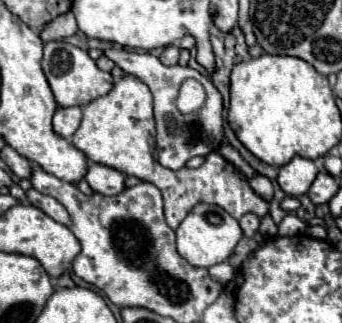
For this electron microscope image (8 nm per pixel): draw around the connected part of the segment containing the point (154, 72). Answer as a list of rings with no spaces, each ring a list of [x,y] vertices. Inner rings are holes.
[[[109,47],[103,49],[105,57],[109,57],[115,65],[119,65],[125,73],[131,73],[135,77],[139,77],[153,93],[153,107],[155,107],[155,125],[157,125],[157,151],[159,151],[159,163],[167,169],[181,169],[185,167],[185,163],[195,157],[195,155],[209,155],[213,151],[217,151],[227,139],[223,133],[223,103],[221,103],[221,93],[215,89],[213,81],[191,69],[191,67],[181,67],[181,65],[173,65],[173,67],[165,67],[157,57],[149,55],[149,53],[133,53],[133,51],[125,51],[121,47]],[[193,77],[197,79],[207,93],[207,101],[203,105],[203,109],[195,115],[195,117],[185,117],[181,115],[181,111],[175,107],[175,99],[179,93],[181,83]]]

